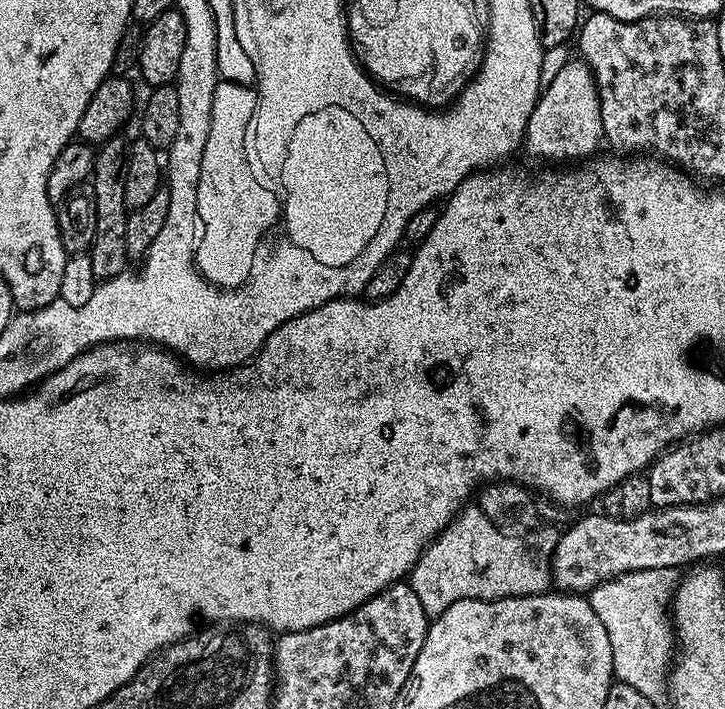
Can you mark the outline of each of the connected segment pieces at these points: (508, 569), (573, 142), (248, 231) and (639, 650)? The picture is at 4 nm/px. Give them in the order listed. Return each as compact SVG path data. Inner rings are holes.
M465 506L460 515L440 531L439 536L424 549L418 562L412 567L410 583L418 602L430 618L441 616L454 602L459 600L501 600L515 596L538 596L550 588L550 565L554 549L554 532L541 526L524 536L502 534L479 506Z
M575 59L566 61L553 74L552 81L543 85L534 114L530 114L522 148L536 160L584 162L597 155L596 147L604 140L602 110L592 71L584 59Z
M220 80L213 90L212 109L210 110L210 126L206 134L206 148L202 157L201 177L198 178L198 215L201 218L200 245L196 251L196 269L205 280L218 288L242 288L248 283L258 264L258 253L264 235L276 228L281 219L282 204L277 193L271 192L269 185L255 176L247 162L246 146L249 140L249 129L255 121L257 89L255 87Z
M674 568L627 572L588 594L591 609L609 635L613 677L632 688L636 684L668 684L676 652L669 606L679 573Z

